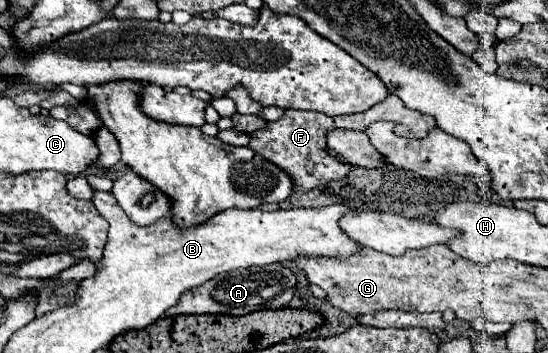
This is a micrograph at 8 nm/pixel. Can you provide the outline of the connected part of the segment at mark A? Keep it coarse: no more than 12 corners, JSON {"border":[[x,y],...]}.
{"border":[[283,264],[227,272],[181,296],[177,314],[245,316],[285,308]]}

